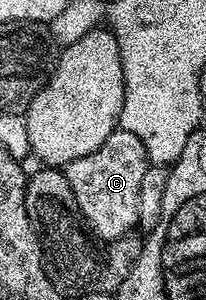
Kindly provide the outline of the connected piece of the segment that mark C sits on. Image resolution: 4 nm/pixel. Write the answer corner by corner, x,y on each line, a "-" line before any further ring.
121,127
108,135
108,139
104,139
104,143
92,151
92,155
84,155
65,166
64,172
74,192
77,212
86,216
99,242
121,241
134,224
139,224
138,200
147,168
144,143
140,143
136,135

